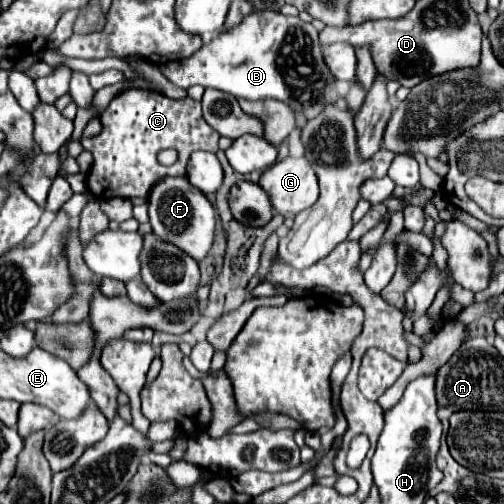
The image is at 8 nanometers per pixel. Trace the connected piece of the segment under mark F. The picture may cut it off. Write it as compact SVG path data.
M165 177L149 193L149 219L153 233L179 249L195 261L203 261L215 241L215 209L207 197L195 189L187 179Z

